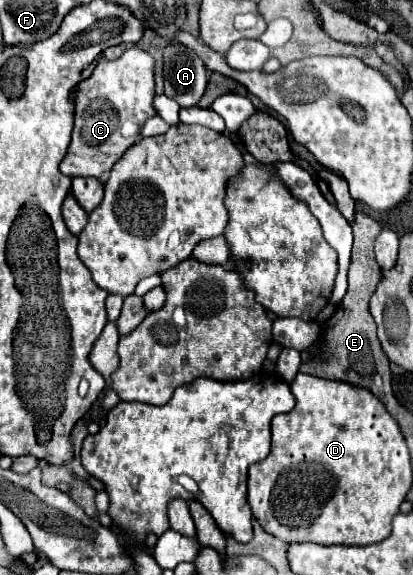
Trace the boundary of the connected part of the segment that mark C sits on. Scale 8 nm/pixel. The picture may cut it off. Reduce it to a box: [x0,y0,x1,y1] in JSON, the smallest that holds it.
[60,47,156,179]

